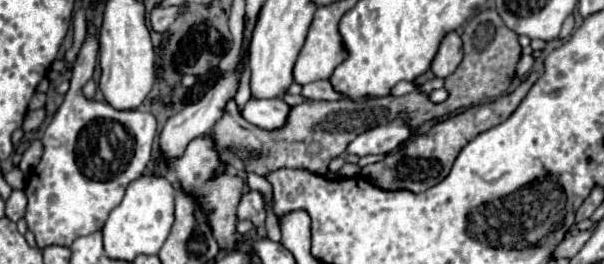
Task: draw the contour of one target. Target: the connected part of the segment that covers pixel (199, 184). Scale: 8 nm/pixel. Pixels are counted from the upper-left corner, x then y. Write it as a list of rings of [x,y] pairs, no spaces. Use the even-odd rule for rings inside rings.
[[[199,136],[195,138],[183,158],[179,158],[173,166],[175,176],[179,178],[179,182],[183,182],[183,186],[187,186],[187,190],[199,190],[199,194],[203,194],[203,202],[207,202],[207,210],[211,210],[211,228],[215,230],[215,238],[219,238],[219,248],[235,248],[241,242],[241,234],[235,232],[235,206],[241,198],[241,188],[243,188],[243,180],[229,174],[227,168],[217,160],[217,154],[213,150],[213,142],[211,138]],[[215,174],[219,174],[219,178],[215,178]]]

